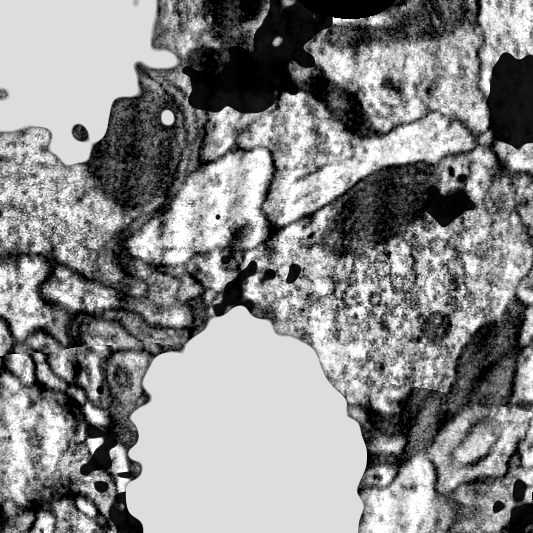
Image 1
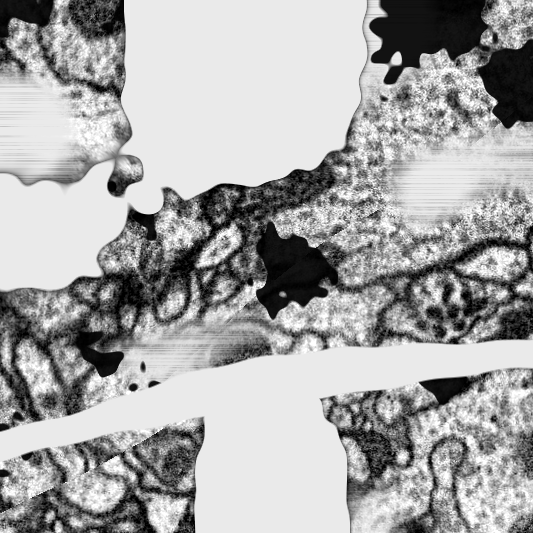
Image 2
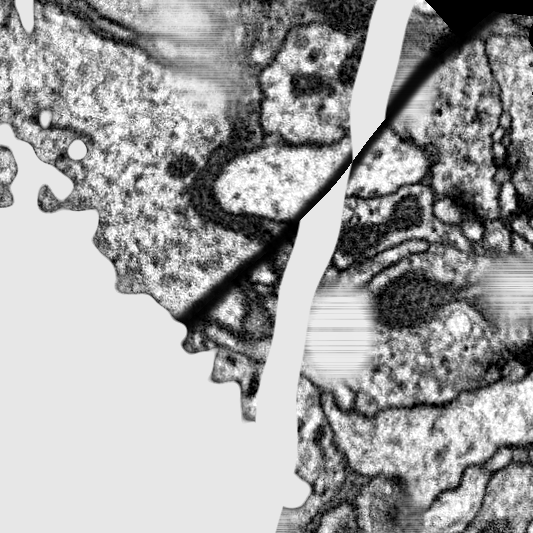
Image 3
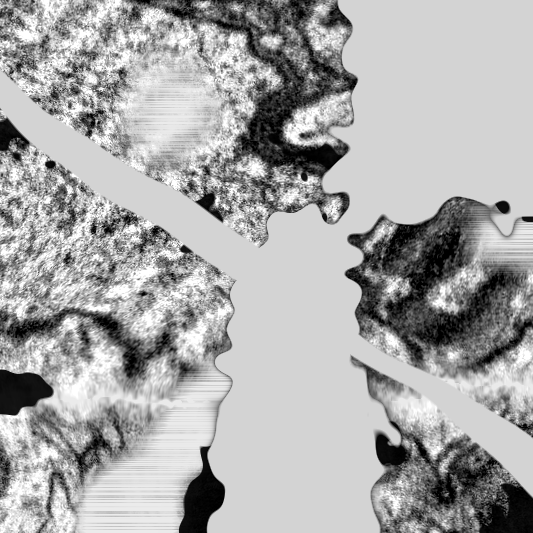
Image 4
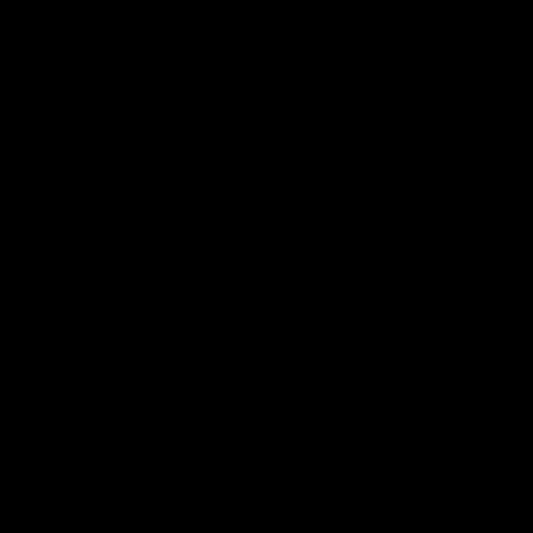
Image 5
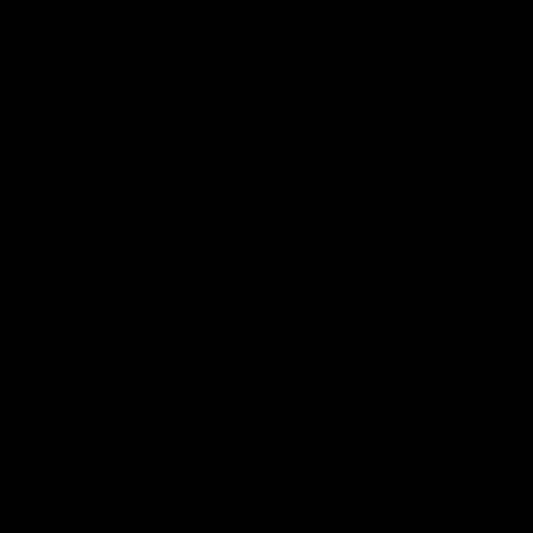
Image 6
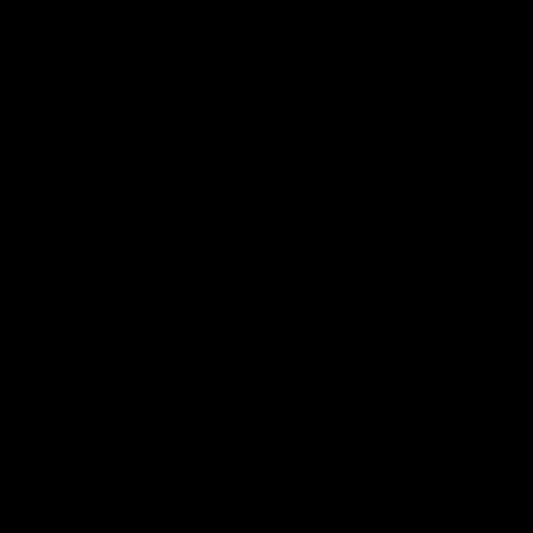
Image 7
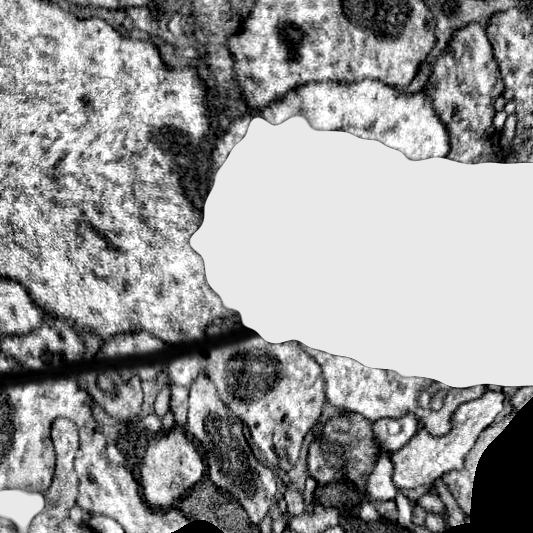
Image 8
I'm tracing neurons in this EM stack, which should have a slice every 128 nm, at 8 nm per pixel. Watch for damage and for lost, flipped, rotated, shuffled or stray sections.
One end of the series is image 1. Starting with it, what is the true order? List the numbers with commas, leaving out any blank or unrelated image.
1, 2, 8, 3, 4

